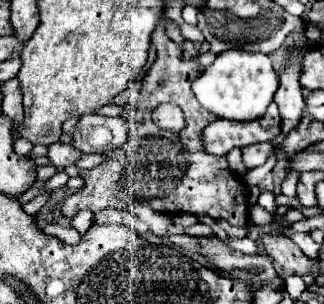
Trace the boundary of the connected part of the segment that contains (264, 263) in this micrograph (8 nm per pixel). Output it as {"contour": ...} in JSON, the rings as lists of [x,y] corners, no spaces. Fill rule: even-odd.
{"contour":[[[213,234],[211,238],[197,238],[197,242],[203,248],[203,254],[211,260],[213,268],[223,274],[231,274],[231,278],[241,278],[241,270],[245,270],[247,266],[262,266],[264,268],[263,274],[255,276],[255,280],[259,280],[259,282],[267,282],[277,274],[269,258],[261,254],[249,256],[235,252],[217,234]]]}

